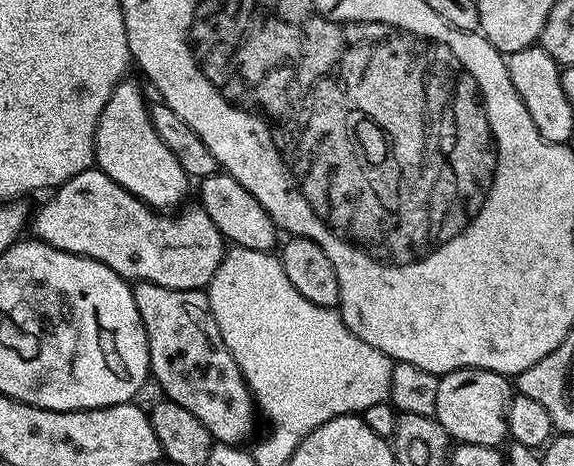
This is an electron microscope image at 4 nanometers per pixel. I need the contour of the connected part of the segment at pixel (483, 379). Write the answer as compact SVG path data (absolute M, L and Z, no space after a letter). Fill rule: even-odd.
M456 370L438 377L435 417L439 424L443 424L450 439L467 444L500 447L509 432L507 412L510 397L511 382L506 375L490 370Z

